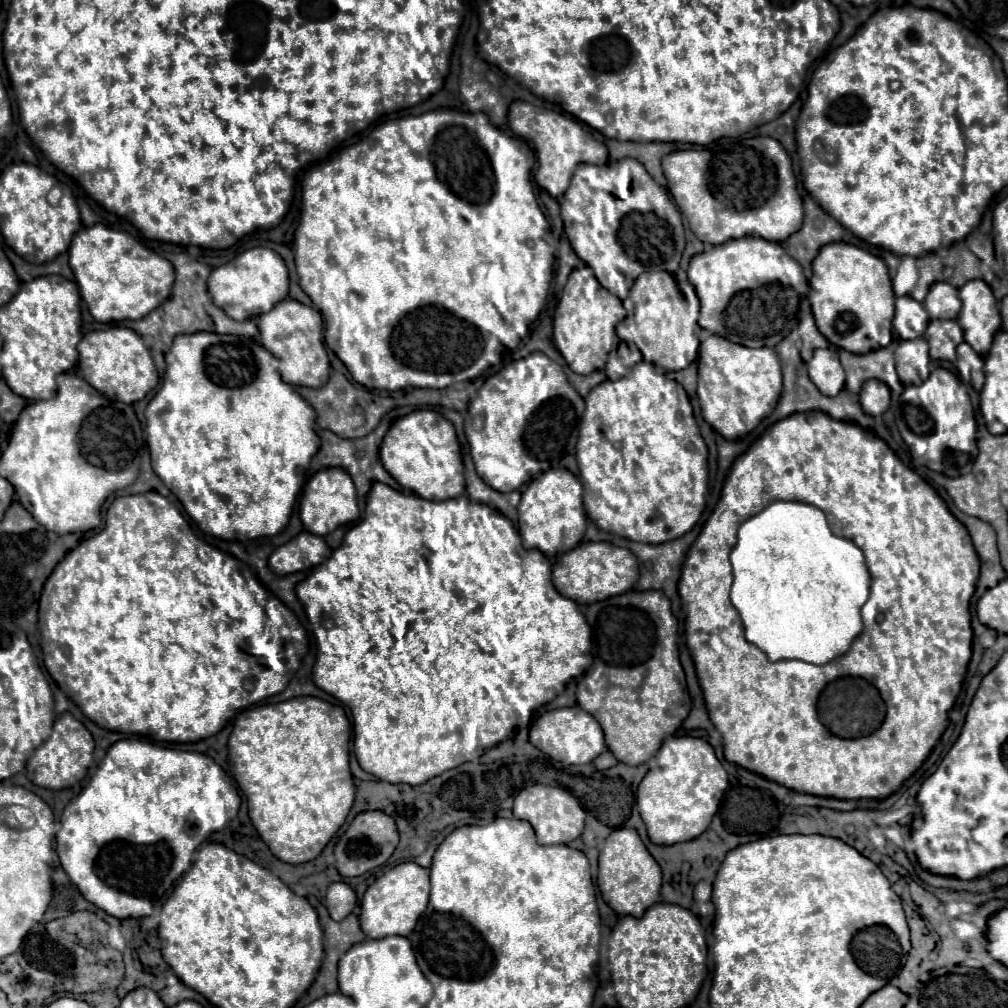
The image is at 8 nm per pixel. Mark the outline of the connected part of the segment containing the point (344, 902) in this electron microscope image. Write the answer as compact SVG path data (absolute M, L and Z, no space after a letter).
M334 882L330 884L328 888L328 894L326 894L326 908L332 916L332 920L344 920L352 908L356 906L356 894L354 890L344 884L344 882Z

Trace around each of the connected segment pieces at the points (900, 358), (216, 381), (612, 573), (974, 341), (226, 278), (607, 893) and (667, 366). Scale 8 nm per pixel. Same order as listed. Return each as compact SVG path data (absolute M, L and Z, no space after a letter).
M924 338L902 340L894 352L894 360L902 384L922 384L930 374L928 342Z
M196 332L196 334L180 334L174 338L174 344L170 352L166 354L166 374L162 388L158 394L150 400L146 406L146 440L150 448L150 458L152 458L152 468L158 474L158 478L170 488L176 498L182 502L184 510L188 516L198 524L198 528L206 534L224 538L224 540L252 540L260 536L274 536L278 534L290 520L292 506L304 486L306 472L310 468L310 460L316 454L320 446L320 438L314 432L314 422L316 422L316 412L314 408L286 382L282 382L278 366L280 362L264 350L256 340L244 338L244 336L224 336L224 334L210 334L210 332Z
M580 542L576 548L560 554L552 566L552 582L556 590L578 602L592 604L628 592L638 580L638 562L628 548L618 548L610 542Z
M970 280L960 288L962 310L958 324L964 330L964 340L976 354L986 356L994 334L1000 330L1000 312L990 286L984 280Z
M256 246L238 254L228 264L214 268L208 278L208 292L212 296L212 302L230 318L256 318L264 312L270 312L280 300L288 296L288 268L280 254L270 248Z
M618 828L606 838L606 844L600 852L600 872L598 872L598 888L602 898L616 914L628 914L640 918L646 908L658 902L662 886L662 870L658 862L652 858L648 848L642 844L638 832L634 828Z
M640 274L623 301L623 306L627 310L627 316L617 325L616 333L622 341L633 342L646 362L659 365L664 370L684 370L698 358L702 328L694 316L688 314L688 304L672 274Z

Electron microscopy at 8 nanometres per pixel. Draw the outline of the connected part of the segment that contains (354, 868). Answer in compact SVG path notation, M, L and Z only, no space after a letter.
M378 810L360 812L334 846L336 870L342 876L360 876L372 868L384 864L392 856L396 844L398 844L398 832L396 832L394 820L390 816L386 816L384 812L378 812Z

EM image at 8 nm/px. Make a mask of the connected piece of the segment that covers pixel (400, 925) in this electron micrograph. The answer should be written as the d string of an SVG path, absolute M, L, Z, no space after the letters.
M402 862L376 878L372 886L368 886L362 898L362 914L360 914L360 928L368 938L384 938L384 936L408 936L420 914L424 912L430 896L430 880L428 870L414 864Z

